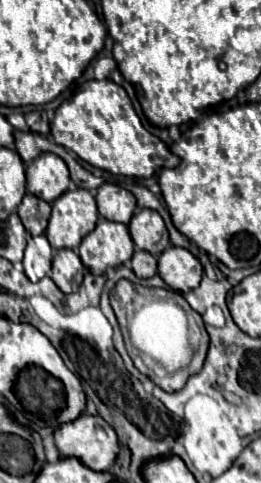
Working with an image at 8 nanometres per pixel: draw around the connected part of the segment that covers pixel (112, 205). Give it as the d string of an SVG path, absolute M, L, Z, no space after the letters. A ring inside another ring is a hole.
M102 184L96 194L98 212L106 220L128 224L134 210L136 210L136 198L126 188L120 188L116 184Z

